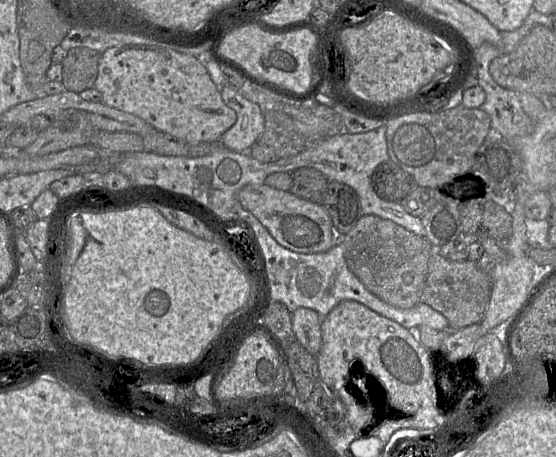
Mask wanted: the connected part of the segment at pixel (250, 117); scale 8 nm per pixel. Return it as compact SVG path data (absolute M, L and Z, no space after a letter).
M231 86L221 89L225 104L236 112L236 122L220 138L222 145L235 152L248 152L264 131L264 114L256 103Z

